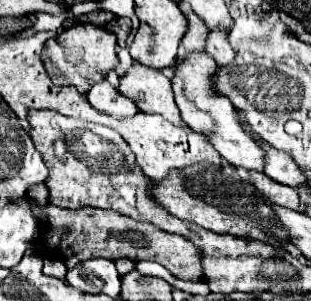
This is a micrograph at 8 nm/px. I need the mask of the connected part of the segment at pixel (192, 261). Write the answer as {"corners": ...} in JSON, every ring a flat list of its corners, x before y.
{"corners":[[30,203,34,215,38,215,40,211,48,213,48,221,46,225,40,225,40,229,44,231,52,231,52,229,68,229,70,233,62,239,60,247,56,251,50,251,52,255,62,255,62,261,66,263,68,269,72,269,74,265,78,265,80,261,88,261,88,259,96,259,96,257,104,257,104,259,132,259,132,261,156,261,160,265,164,265,174,277,182,279,182,281,200,281,204,277,202,271,202,249,198,249,198,245,194,245,192,241,184,239,182,235,172,235,162,231,160,227,152,225,152,223,140,223,140,221,132,221,130,217,124,217,116,211,104,211,104,209,92,209,92,207,84,207,84,209,60,209,56,205,34,205]]}

